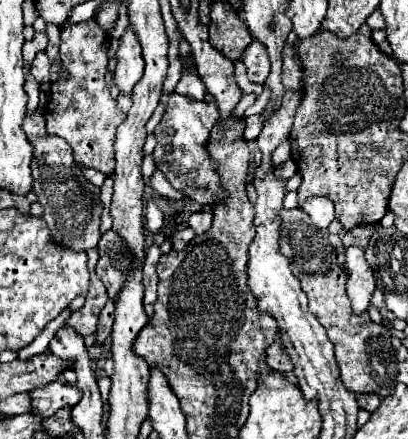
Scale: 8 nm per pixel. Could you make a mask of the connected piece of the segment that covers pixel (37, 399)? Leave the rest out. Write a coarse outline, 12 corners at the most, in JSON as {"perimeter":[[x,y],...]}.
{"perimeter":[[76,373],[32,391],[32,413],[48,417],[82,399]]}

